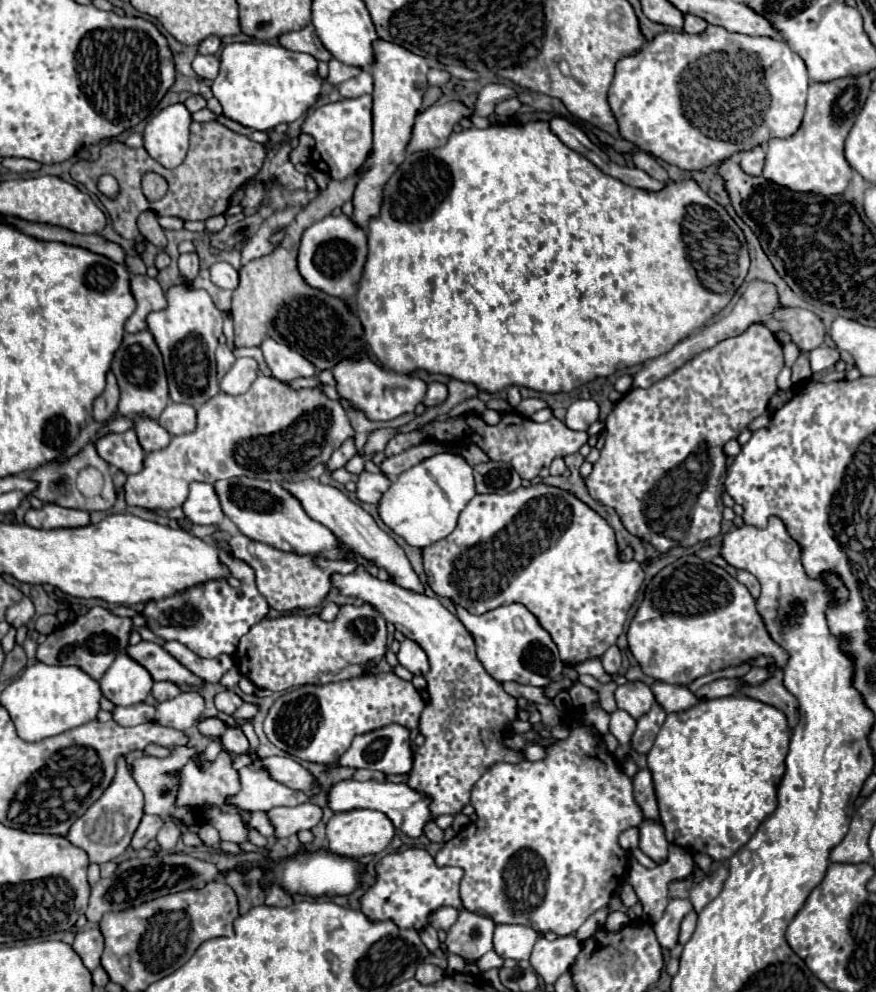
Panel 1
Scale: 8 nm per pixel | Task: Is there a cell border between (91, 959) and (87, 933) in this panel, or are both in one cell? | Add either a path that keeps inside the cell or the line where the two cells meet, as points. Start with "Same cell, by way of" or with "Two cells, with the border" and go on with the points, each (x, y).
Same cell, by way of (89, 946)

